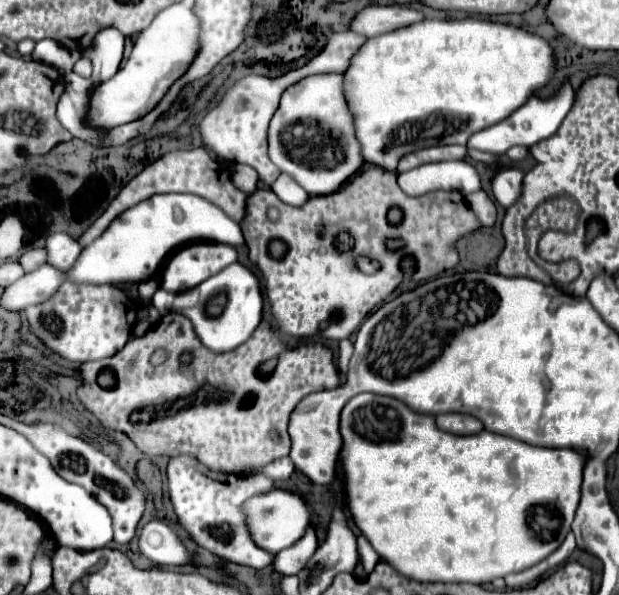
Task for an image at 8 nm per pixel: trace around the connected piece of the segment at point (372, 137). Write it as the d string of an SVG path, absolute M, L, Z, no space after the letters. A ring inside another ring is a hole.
M474 17L462 21L424 19L410 27L400 27L368 39L354 53L350 67L344 71L344 99L364 161L386 171L396 171L398 161L412 151L432 145L466 145L472 133L516 111L516 107L532 95L532 89L548 83L552 73L554 51L534 33Z

